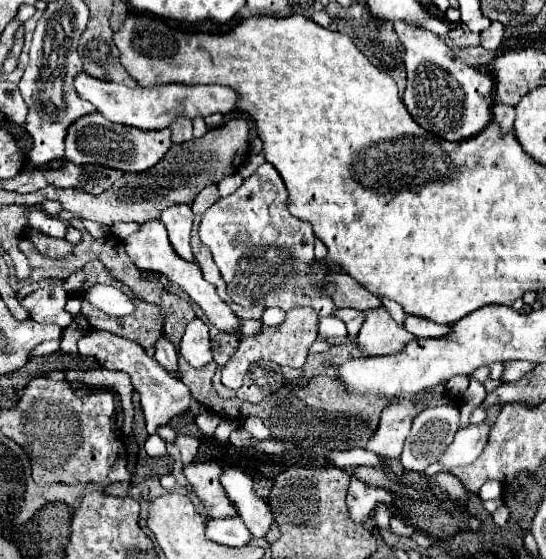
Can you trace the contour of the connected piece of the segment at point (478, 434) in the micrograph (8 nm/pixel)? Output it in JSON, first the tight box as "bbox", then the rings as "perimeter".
{"bbox":[440,423,490,471],"perimeter":[[[488,423],[458,429],[454,443],[446,449],[446,453],[440,459],[444,471],[450,471],[452,467],[458,465],[470,465],[472,461],[476,461],[484,449],[484,443],[488,443],[488,431],[490,431]]]}

